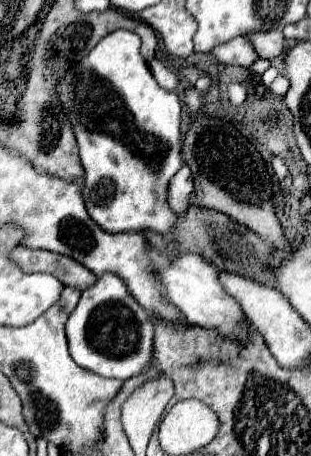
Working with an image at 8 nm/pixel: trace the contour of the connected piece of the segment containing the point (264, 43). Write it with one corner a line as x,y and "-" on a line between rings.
270,29
270,33
246,33
246,37
262,59
276,59
286,53
284,35
278,29

